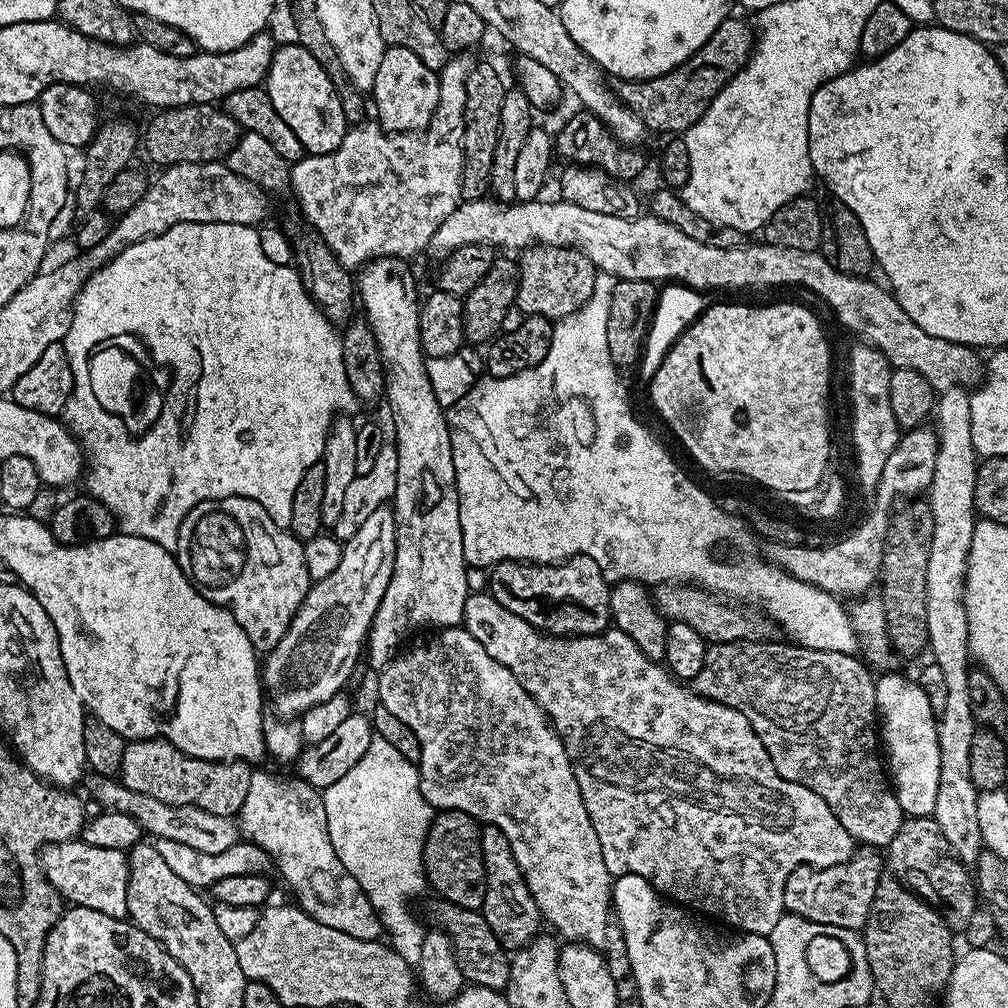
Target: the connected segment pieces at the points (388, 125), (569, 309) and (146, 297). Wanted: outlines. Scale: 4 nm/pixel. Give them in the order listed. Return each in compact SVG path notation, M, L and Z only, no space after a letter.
M385 47L382 54L382 66L378 66L378 75L374 77L374 86L370 100L376 103L374 116L386 132L422 132L432 120L438 106L440 78L431 72L426 62L410 54L410 50Z
M549 244L529 246L519 253L520 289L516 292L515 305L520 307L525 317L542 315L550 321L564 320L574 314L594 294L594 282L598 269L590 262L585 252L578 252L575 248L555 248Z
M179 224L173 228L168 228L162 234L151 236L142 242L132 244L129 248L124 248L109 264L103 264L88 277L88 281L85 282L83 288L80 289L79 294L76 296L76 303L72 305L72 325L62 341L74 374L74 386L64 407L62 420L63 423L67 424L69 432L79 440L81 448L86 453L87 495L92 496L96 500L101 500L111 510L121 533L137 536L138 538L146 538L150 542L158 542L158 546L169 550L175 549L178 542L178 532L186 518L186 514L190 510L194 510L194 506L198 506L198 502L206 502L207 500L221 500L231 496L250 498L264 507L266 514L270 514L270 518L274 518L274 522L279 528L288 528L290 510L294 507L294 490L298 490L298 482L302 482L302 474L310 466L321 463L324 447L326 446L326 438L332 428L333 420L337 419L338 414L348 414L348 411L354 406L357 407L358 404L356 396L350 390L350 382L346 382L346 366L342 362L340 337L341 333L338 331L337 325L333 324L324 315L324 311L320 309L320 306L312 301L312 297L308 294L308 289L305 288L304 282L300 278L299 271L292 266L278 266L278 262L270 262L270 258L266 258L266 254L262 254L259 231L251 224Z

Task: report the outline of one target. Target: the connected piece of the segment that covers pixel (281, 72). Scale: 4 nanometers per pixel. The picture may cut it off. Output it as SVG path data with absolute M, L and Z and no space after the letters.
M289 42L275 49L266 77L266 91L274 110L282 114L286 126L294 130L298 142L302 142L309 156L326 154L338 150L342 138L348 133L349 123L346 114L342 114L342 102L336 93L336 87L330 82L326 70L302 45Z

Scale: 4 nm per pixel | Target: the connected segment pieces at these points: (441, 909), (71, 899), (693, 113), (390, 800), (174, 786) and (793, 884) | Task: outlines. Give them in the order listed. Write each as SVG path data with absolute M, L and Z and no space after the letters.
M437 899L435 903L432 916L440 923L437 925L442 931L451 938L452 948L458 958L458 970L462 970L465 981L478 988L507 989L510 978L510 956L498 942L498 938L494 938L494 930L490 930L483 911L463 908L442 899Z
M82 838L45 844L40 849L40 865L46 877L69 905L98 910L119 920L128 916L130 860L118 850L90 846Z
M735 18L724 20L722 26L718 26L718 30L714 30L712 37L689 60L682 62L682 66L678 66L658 78L619 81L614 88L616 95L622 103L631 108L638 118L644 120L644 125L649 133L683 134L687 132L690 126L694 126L694 122L698 122L698 118L702 118L702 114L706 114L710 102L720 93L722 86L726 86L726 82L730 82L730 78L734 74L738 74L738 70L742 70L748 63L754 47L754 28L749 21L748 24L744 20L735 20Z
M368 756L358 758L358 766L354 766L346 778L338 778L334 786L323 789L326 826L330 830L330 842L334 842L334 854L338 854L338 858L342 858L342 866L354 874L358 886L362 886L366 898L370 898L370 906L374 906L379 916L381 929L387 935L390 934L390 947L415 968L422 958L427 929L412 914L409 901L426 892L424 843L428 837L428 828L432 825L434 809L422 794L420 769L413 761L399 758L372 759Z
M133 740L125 743L118 779L130 790L138 790L138 794L150 794L150 798L159 798L170 806L198 806L202 810L210 810L210 814L235 817L246 802L253 771L253 765L243 760L225 762L194 758L178 750L178 746L174 746L169 740Z
M868 846L860 851L851 860L829 868L814 870L808 864L795 868L784 883L784 912L810 922L842 926L851 932L863 929L870 914L870 902L874 902L874 890L878 890L886 864L877 849Z

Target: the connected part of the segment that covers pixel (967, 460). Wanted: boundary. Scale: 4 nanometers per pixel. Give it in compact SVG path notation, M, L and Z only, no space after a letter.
M962 386L950 387L946 391L939 393L937 397L936 406L934 409L934 431L937 435L937 449L935 456L935 466L934 466L934 476L931 478L931 486L927 495L927 503L931 506L931 513L934 514L934 538L931 540L930 548L930 562L927 563L927 632L928 632L928 642L929 651L932 652L934 662L940 666L940 669L944 671L944 677L946 681L946 702L944 703L943 710L938 714L937 728L939 730L939 780L938 780L938 793L935 802L935 810L933 812L933 819L938 822L939 829L942 830L942 834L946 837L946 842L950 843L951 850L963 861L966 866L973 865L977 857L983 849L983 843L980 832L980 825L978 819L978 795L979 789L973 784L973 779L970 778L970 745L973 734L977 730L976 719L973 717L973 711L970 707L970 690L969 690L969 674L970 674L970 657L971 652L969 650L969 620L966 618L966 610L964 604L964 574L967 568L967 560L969 556L970 546L973 544L973 532L976 529L976 503L974 502L974 486L977 482L977 470L978 465L978 455L973 446L972 436L971 436L971 422L970 422L970 394L969 391Z

